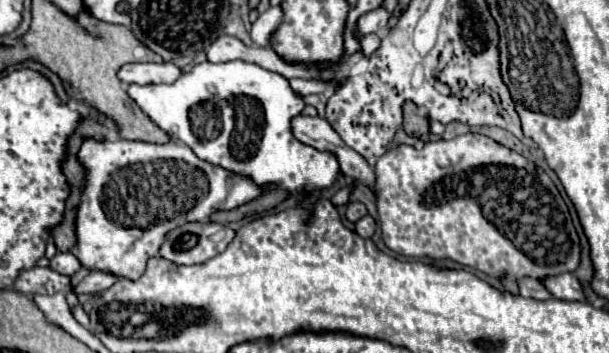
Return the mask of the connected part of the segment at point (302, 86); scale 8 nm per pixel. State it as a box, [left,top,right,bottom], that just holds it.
[289,78,333,96]

